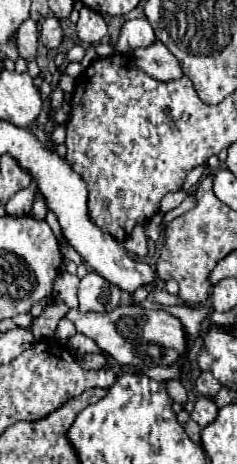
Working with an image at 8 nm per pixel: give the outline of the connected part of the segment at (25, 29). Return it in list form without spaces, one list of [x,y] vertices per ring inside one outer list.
[[[26,19],[18,29],[18,53],[28,63],[26,73],[30,77],[40,75],[40,67],[36,65],[36,45],[38,45],[38,25],[32,19]]]

